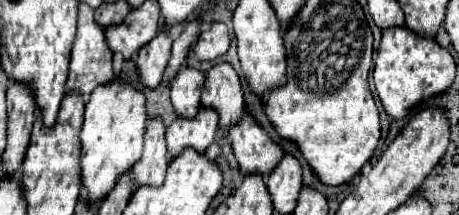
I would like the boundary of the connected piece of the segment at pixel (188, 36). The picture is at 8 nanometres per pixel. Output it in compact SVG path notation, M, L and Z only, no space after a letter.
M192 22L192 24L190 24L190 26L188 26L188 28L174 40L174 46L172 46L172 58L170 58L168 66L166 66L164 82L170 82L170 80L176 76L178 68L182 66L182 62L184 62L188 50L190 50L192 40L194 40L198 34L200 34L200 26L198 26L196 22Z

